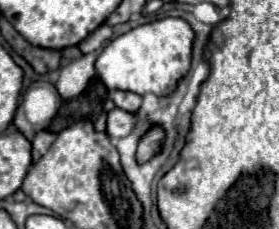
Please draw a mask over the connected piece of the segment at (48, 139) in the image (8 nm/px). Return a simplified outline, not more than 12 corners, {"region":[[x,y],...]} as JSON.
{"region":[[42,130],[32,140],[32,160],[36,162],[56,140],[54,132]]}

